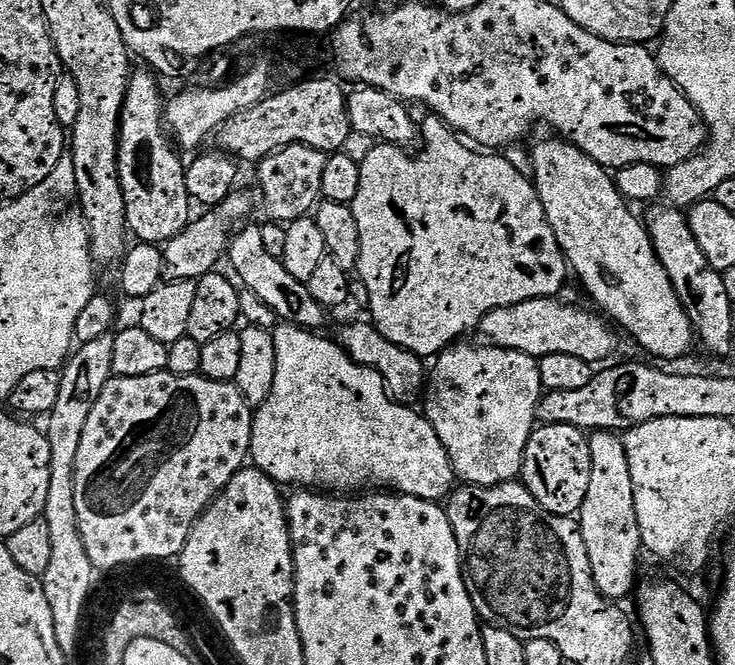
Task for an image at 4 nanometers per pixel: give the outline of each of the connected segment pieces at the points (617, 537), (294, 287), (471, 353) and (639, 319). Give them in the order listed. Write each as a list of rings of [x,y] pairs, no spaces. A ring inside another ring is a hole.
[[[593,432],[588,436],[590,446],[590,490],[586,490],[586,502],[582,502],[578,523],[582,530],[582,542],[586,542],[586,554],[590,554],[590,568],[598,590],[613,602],[624,602],[637,587],[636,567],[642,557],[642,541],[638,530],[638,514],[634,510],[634,482],[630,478],[630,462],[626,458],[623,439],[614,432]]]
[[[241,227],[231,237],[226,253],[227,263],[232,263],[232,268],[236,271],[237,277],[235,276],[235,279],[245,289],[248,287],[277,316],[275,318],[277,321],[286,324],[297,324],[299,328],[307,328],[309,330],[323,329],[320,327],[324,324],[326,309],[310,294],[307,283],[294,278],[294,274],[290,274],[290,270],[286,270],[281,257],[271,256],[266,251],[259,227],[243,228]]]
[[[457,342],[444,349],[435,357],[430,375],[426,380],[426,395],[423,397],[423,415],[428,417],[430,426],[442,438],[446,454],[452,463],[452,471],[461,476],[464,484],[494,486],[515,481],[524,466],[524,451],[528,440],[537,427],[536,408],[540,404],[542,385],[540,365],[537,357],[527,356],[518,350],[495,348],[493,344],[464,344]]]
[[[568,138],[540,140],[532,148],[531,179],[536,185],[536,193],[544,207],[548,224],[558,238],[558,246],[564,251],[569,269],[584,283],[595,307],[609,321],[621,324],[646,351],[660,360],[676,360],[694,348],[692,323],[670,282],[670,274],[662,266],[658,254],[648,237],[647,227],[631,212],[629,201],[616,188],[616,181],[609,169],[596,164],[594,158],[573,144]]]

